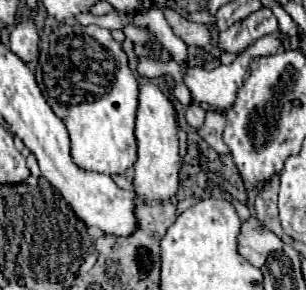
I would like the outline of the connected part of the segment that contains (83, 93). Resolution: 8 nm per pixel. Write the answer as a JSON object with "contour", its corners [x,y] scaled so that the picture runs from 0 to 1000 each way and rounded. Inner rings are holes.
{"contour":[[[199,83],[160,117],[154,152],[134,166],[127,228],[134,228],[134,297],[147,345],[225,448],[239,559],[278,586],[356,607],[402,600],[422,572],[435,572],[448,545],[448,497],[435,448],[441,448],[454,283],[422,234],[402,159],[363,124],[363,110],[324,90]]]}

